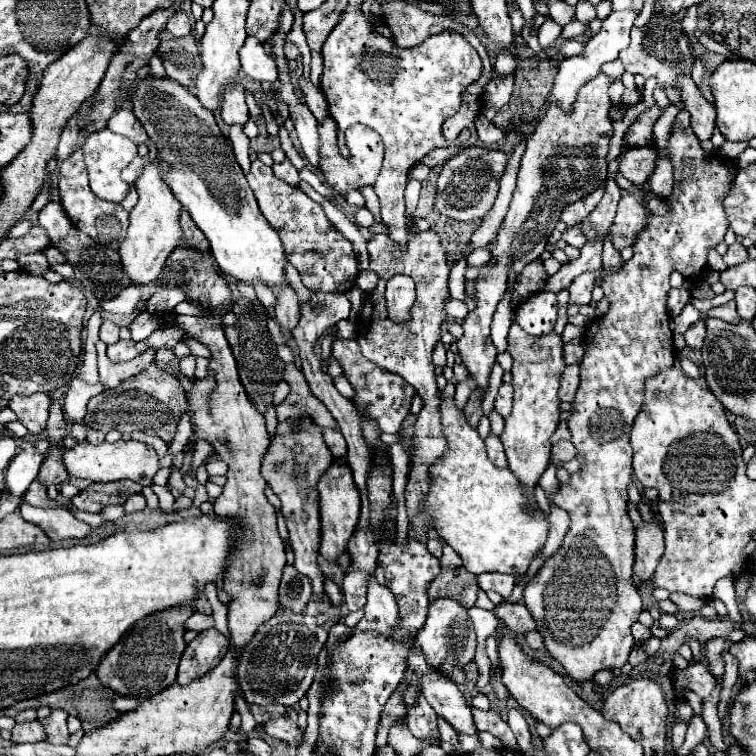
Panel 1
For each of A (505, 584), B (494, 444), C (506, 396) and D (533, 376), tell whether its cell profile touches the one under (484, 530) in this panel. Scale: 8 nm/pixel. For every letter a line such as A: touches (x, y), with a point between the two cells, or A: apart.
A: touches (496, 572)
B: touches (490, 459)
C: apart
D: touches (520, 482)

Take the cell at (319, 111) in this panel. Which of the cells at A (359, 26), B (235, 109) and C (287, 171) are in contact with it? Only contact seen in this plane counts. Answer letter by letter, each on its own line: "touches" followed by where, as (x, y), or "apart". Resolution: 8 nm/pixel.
A: touches (325, 99)
B: apart
C: apart

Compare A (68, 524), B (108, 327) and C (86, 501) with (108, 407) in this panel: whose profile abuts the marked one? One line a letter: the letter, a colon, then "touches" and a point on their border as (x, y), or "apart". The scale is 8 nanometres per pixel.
A: apart
B: apart
C: apart

